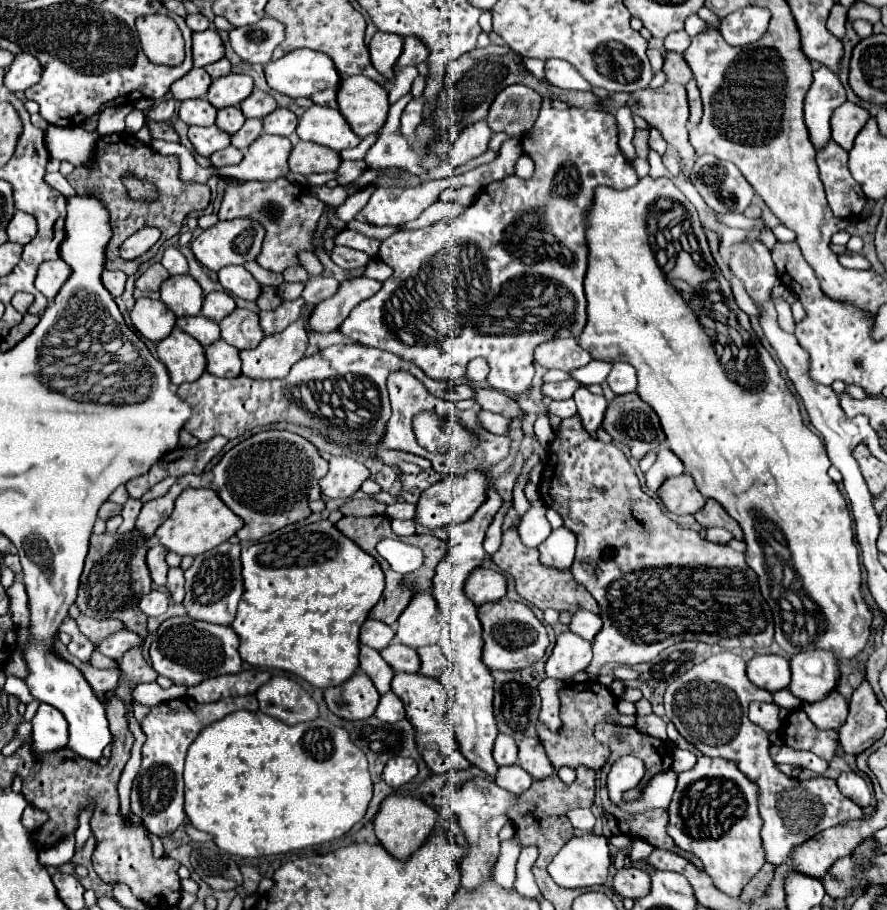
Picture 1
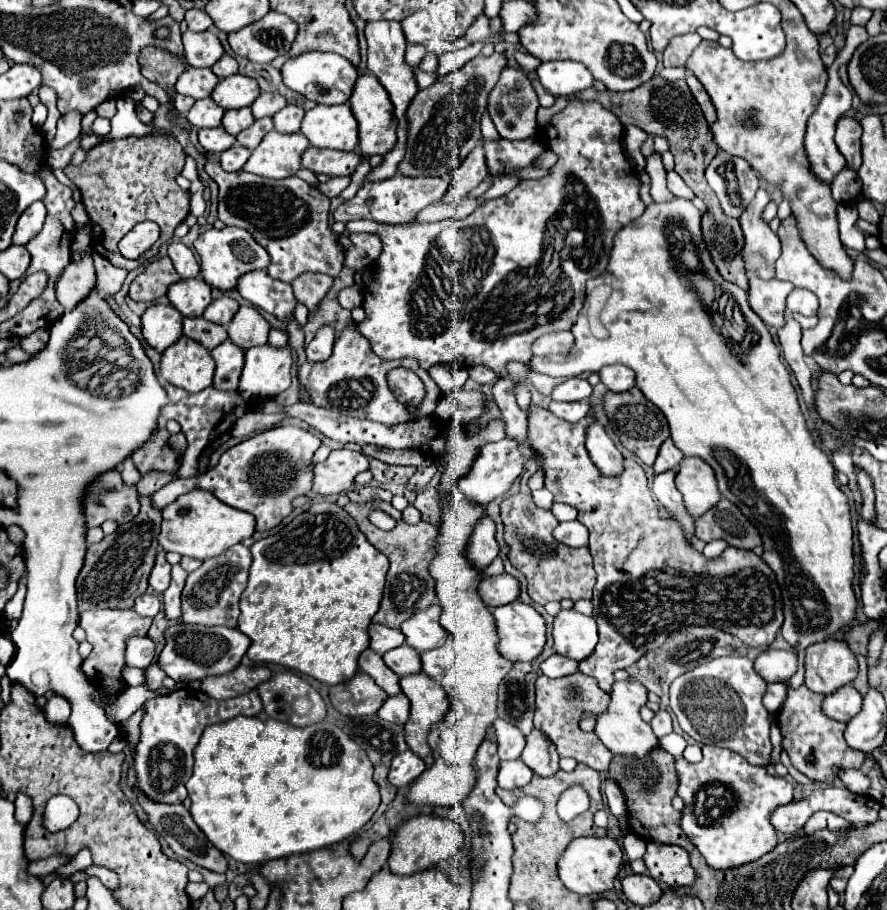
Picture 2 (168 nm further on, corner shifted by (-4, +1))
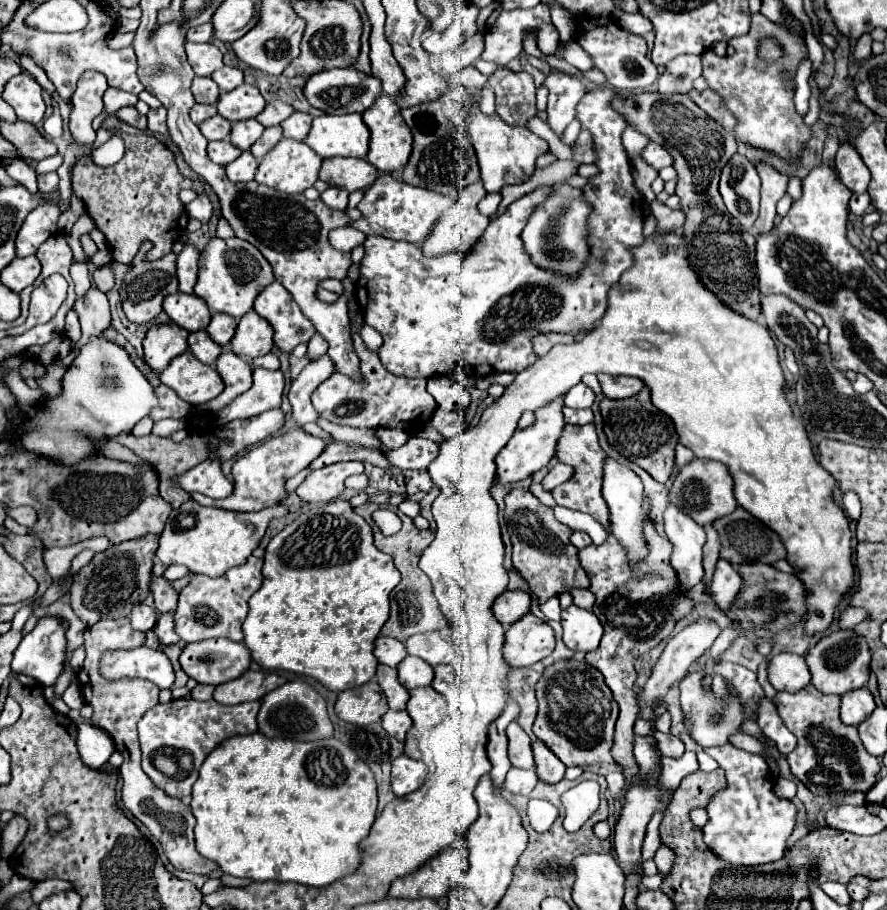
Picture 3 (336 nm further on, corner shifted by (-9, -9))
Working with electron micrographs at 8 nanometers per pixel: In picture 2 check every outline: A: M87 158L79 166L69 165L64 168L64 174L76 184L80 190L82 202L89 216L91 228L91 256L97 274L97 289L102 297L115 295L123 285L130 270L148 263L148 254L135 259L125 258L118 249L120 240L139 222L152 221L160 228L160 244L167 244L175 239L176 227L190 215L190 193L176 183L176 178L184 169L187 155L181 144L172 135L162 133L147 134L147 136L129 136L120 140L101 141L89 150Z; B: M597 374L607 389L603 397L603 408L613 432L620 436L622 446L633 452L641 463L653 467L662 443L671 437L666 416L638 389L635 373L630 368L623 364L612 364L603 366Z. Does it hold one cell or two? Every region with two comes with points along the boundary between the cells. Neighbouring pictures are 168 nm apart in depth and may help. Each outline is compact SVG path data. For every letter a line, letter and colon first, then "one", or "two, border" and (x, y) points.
A: two, border (91, 252), (94, 250), (115, 266), (123, 267), (128, 271)
B: two, border (634, 384), (630, 389), (624, 391), (607, 391)

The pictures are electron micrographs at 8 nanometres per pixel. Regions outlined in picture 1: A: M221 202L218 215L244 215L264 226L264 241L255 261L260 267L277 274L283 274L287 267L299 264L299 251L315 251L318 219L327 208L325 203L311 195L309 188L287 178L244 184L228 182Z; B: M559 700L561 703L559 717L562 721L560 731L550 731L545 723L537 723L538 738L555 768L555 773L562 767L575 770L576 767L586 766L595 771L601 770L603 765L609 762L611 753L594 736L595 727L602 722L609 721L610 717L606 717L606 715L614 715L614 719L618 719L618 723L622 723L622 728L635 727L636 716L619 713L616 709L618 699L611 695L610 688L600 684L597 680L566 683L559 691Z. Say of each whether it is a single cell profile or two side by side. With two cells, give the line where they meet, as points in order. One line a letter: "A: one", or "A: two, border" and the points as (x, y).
A: one
B: one

